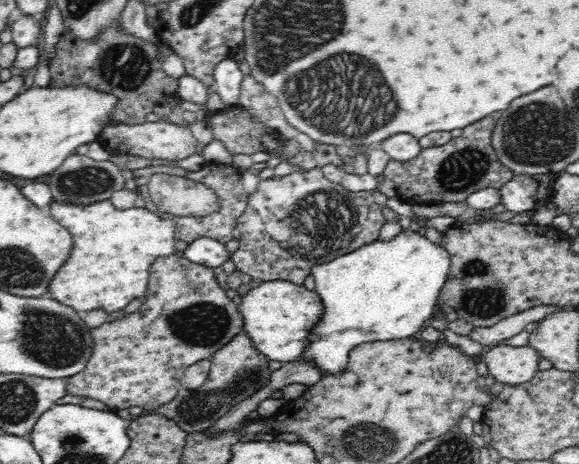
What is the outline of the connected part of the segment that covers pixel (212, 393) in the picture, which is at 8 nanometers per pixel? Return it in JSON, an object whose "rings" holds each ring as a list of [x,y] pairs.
{"rings":[[[244,330],[234,336],[230,343],[217,350],[210,361],[211,368],[203,385],[195,390],[181,388],[169,403],[155,411],[168,420],[173,420],[178,428],[187,434],[211,429],[219,418],[223,418],[230,409],[250,398],[253,392],[261,388],[272,372],[269,369],[270,360],[257,353]]]}

